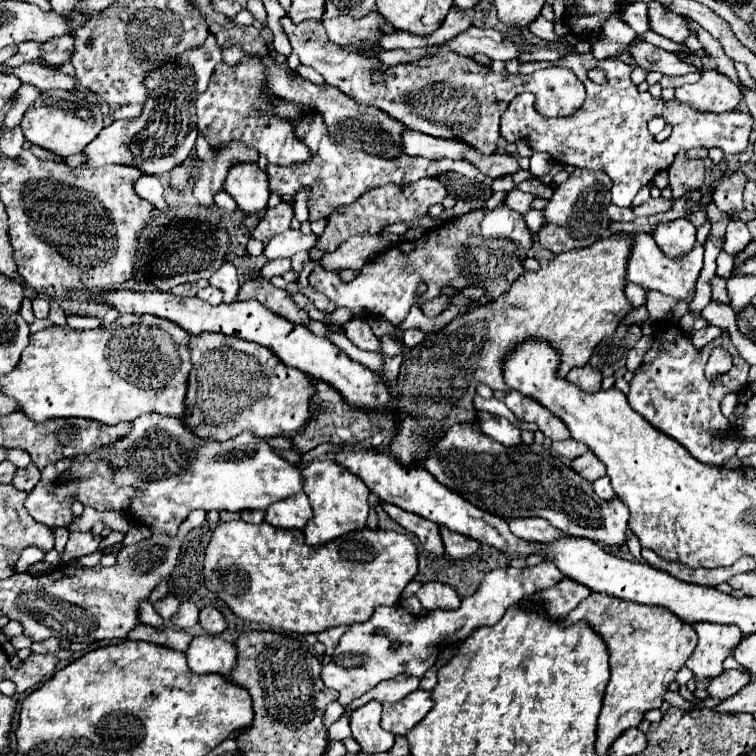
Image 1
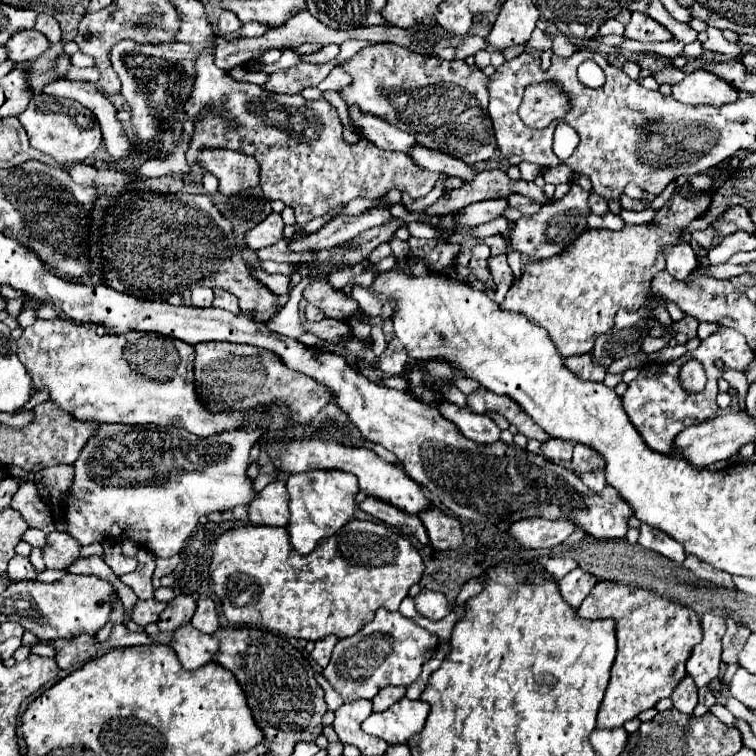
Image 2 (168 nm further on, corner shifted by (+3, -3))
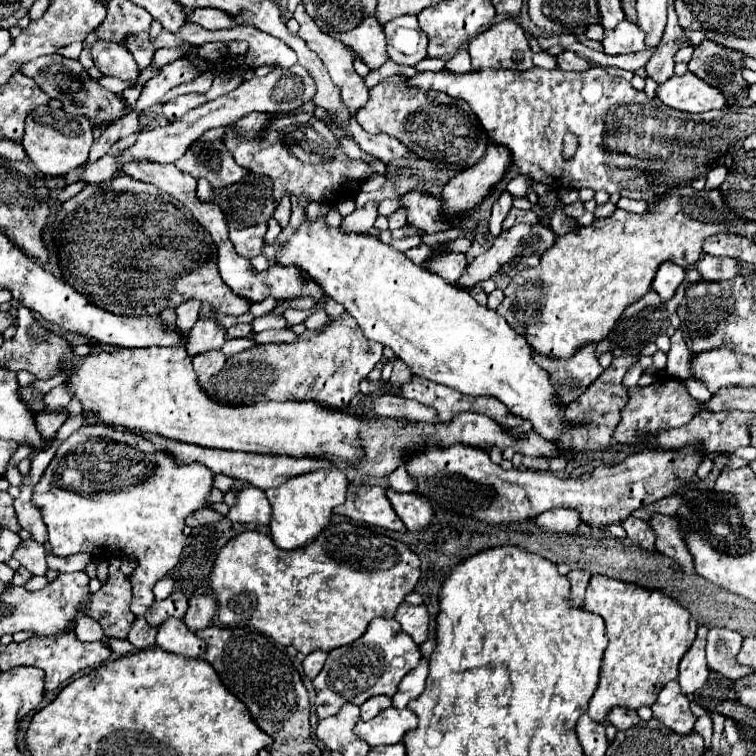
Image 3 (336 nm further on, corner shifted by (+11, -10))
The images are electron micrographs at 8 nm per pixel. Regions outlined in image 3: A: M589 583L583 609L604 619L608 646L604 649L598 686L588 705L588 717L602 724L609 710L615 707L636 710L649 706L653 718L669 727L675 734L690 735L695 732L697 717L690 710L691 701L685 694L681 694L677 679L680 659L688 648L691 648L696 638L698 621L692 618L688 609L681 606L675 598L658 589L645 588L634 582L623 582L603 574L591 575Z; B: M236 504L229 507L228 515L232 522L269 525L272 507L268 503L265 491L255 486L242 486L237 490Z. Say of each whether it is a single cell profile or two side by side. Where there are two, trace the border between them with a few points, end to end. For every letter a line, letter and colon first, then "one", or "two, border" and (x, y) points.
A: two, border (676, 680), (671, 679), (657, 693), (651, 707)
B: one

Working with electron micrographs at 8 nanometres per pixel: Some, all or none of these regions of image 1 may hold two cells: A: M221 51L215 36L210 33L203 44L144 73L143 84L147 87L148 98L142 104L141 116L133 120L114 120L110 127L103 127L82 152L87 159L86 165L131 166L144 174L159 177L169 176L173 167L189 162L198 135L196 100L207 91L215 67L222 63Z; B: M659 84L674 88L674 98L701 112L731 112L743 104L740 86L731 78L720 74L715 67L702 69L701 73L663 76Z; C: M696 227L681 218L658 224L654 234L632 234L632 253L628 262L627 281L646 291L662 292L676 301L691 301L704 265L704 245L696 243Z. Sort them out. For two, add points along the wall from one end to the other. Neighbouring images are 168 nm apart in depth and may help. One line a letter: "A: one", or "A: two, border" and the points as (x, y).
A: one
B: two, border (700, 73), (699, 77), (692, 82), (687, 82), (674, 88)
C: two, border (652, 234), (658, 248), (665, 255), (672, 258), (679, 258), (689, 252), (695, 242)

